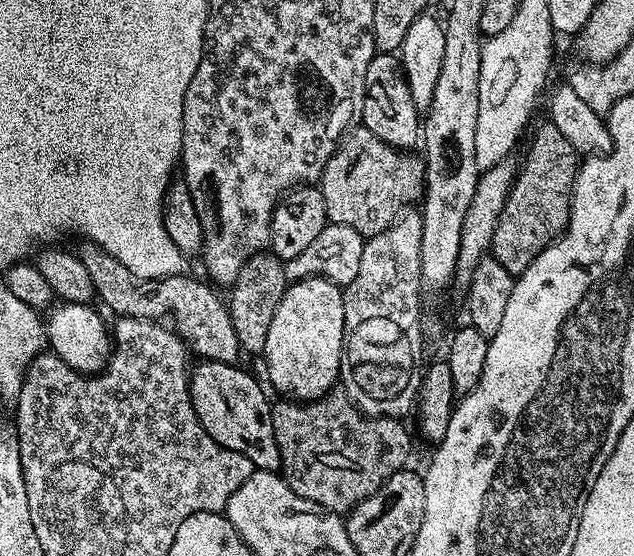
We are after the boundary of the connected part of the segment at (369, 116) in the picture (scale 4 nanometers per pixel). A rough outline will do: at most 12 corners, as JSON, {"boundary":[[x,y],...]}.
{"boundary":[[398,55],[369,62],[362,127],[400,150],[421,140]]}

